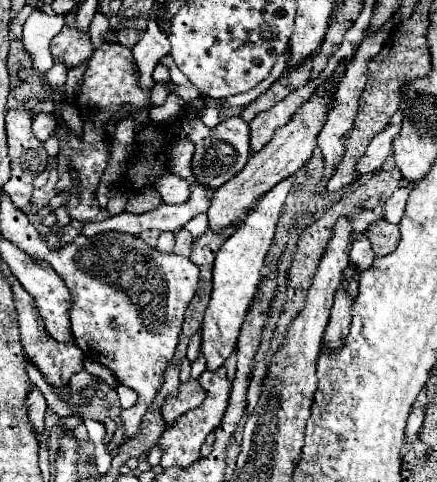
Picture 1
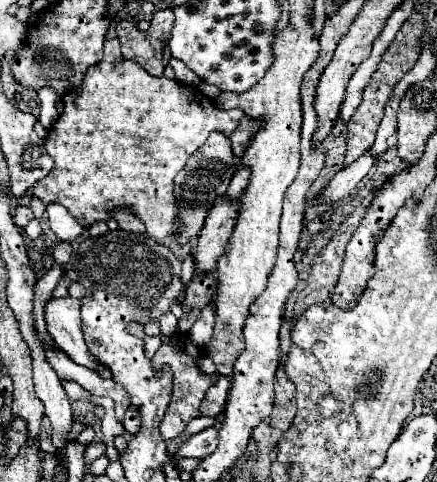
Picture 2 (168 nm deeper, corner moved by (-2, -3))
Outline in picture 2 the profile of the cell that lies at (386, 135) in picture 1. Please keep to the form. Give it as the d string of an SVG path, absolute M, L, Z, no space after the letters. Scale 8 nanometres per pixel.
M370 152L362 154L354 164L342 168L332 180L330 184L322 190L322 196L326 200L326 204L332 204L336 200L340 200L346 192L350 192L352 188L356 188L356 184L368 174L368 170L376 164L374 156L370 156Z

